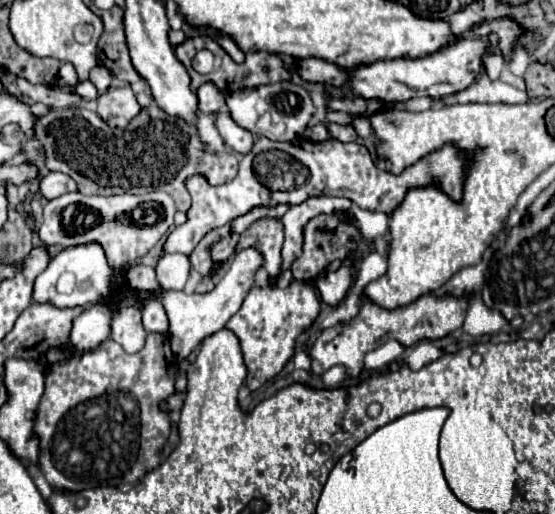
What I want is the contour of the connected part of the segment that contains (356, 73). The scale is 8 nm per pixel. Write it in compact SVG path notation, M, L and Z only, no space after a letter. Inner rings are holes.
M501 18L495 22L487 22L477 26L473 32L463 34L457 42L441 48L439 52L419 58L419 60L383 60L383 62L375 62L371 66L357 66L351 72L345 72L341 68L337 68L335 64L329 64L325 60L317 60L317 58L309 58L303 60L303 68L299 68L299 74L307 80L307 82L321 82L327 86L345 86L349 88L353 94L363 96L363 98L379 98L383 102L405 102L411 98L443 98L455 92L465 90L469 84L473 84L481 64L483 64L483 52L485 46L481 42L483 34L489 32L497 32L501 42L499 48L501 52L507 56L513 52L513 46L517 42L517 36L521 34L521 28L511 20L511 18Z

